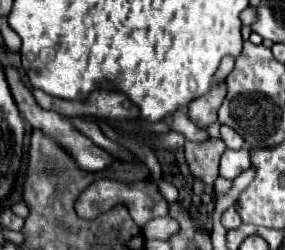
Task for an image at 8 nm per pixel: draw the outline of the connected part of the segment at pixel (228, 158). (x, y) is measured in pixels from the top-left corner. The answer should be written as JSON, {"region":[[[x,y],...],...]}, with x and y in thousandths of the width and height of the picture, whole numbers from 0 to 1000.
{"region":[[[860,588],[839,596],[839,604],[789,596],[789,612],[775,620],[768,700],[789,708],[789,716],[825,716],[832,700],[867,684],[874,668],[881,668],[881,644],[874,644],[874,604]]]}

